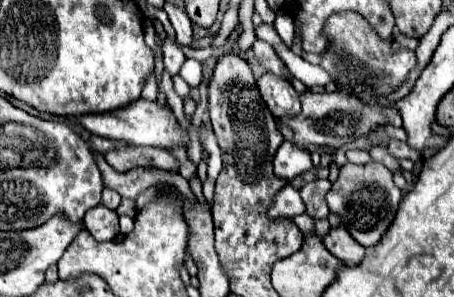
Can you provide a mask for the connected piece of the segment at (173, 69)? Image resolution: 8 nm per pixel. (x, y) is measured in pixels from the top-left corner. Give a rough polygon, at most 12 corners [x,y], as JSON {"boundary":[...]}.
{"boundary":[[168,37],[162,45],[164,67],[170,77],[178,75],[186,61],[178,45]]}

